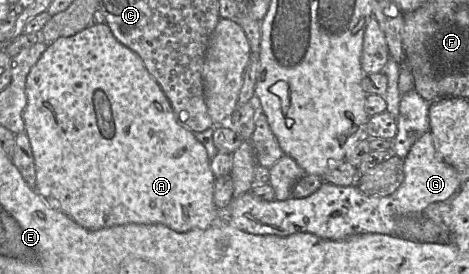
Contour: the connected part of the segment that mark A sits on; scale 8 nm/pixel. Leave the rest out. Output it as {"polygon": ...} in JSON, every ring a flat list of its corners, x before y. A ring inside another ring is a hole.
{"polygon":[[92,24,73,36,59,38,49,45,27,76,26,97,24,124,35,159,35,190,45,202,57,202,58,209,81,227,87,230,100,230,130,223,160,223,176,232,187,232,208,228,221,219,223,212,216,207,213,199,216,178,205,146,196,139,194,132,178,122,170,101,141,58,121,44,107,24]]}

